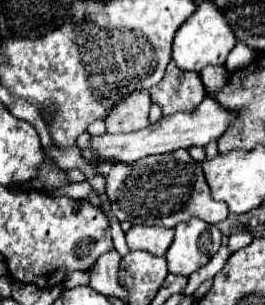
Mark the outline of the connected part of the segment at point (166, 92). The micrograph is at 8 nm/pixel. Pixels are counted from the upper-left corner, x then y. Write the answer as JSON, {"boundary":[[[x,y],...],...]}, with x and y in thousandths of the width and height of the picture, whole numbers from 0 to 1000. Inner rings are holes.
{"boundary":[[[653,200],[630,213],[623,252],[570,292],[570,331],[615,351],[615,384],[668,364],[736,357],[774,318],[774,285],[743,233],[683,233]]]}

